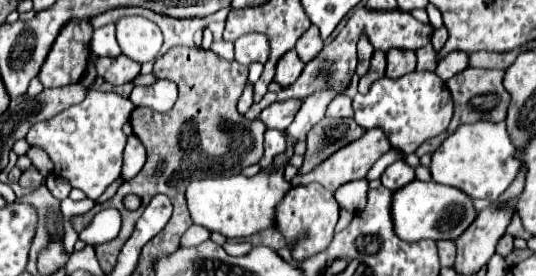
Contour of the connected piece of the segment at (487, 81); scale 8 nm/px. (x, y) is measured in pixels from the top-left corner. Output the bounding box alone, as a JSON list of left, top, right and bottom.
[417,67,509,155]

